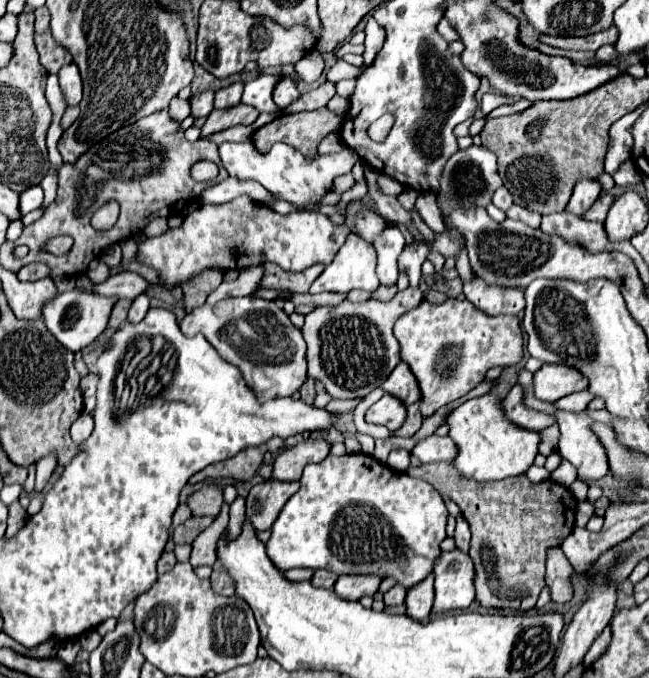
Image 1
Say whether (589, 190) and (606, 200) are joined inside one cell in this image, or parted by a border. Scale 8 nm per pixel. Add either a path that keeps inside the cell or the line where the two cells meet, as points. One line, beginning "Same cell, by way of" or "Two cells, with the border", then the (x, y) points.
Two cells, with the border (582, 217), (591, 208), (591, 205), (593, 205), (593, 203), (595, 203), (595, 201), (603, 193)

